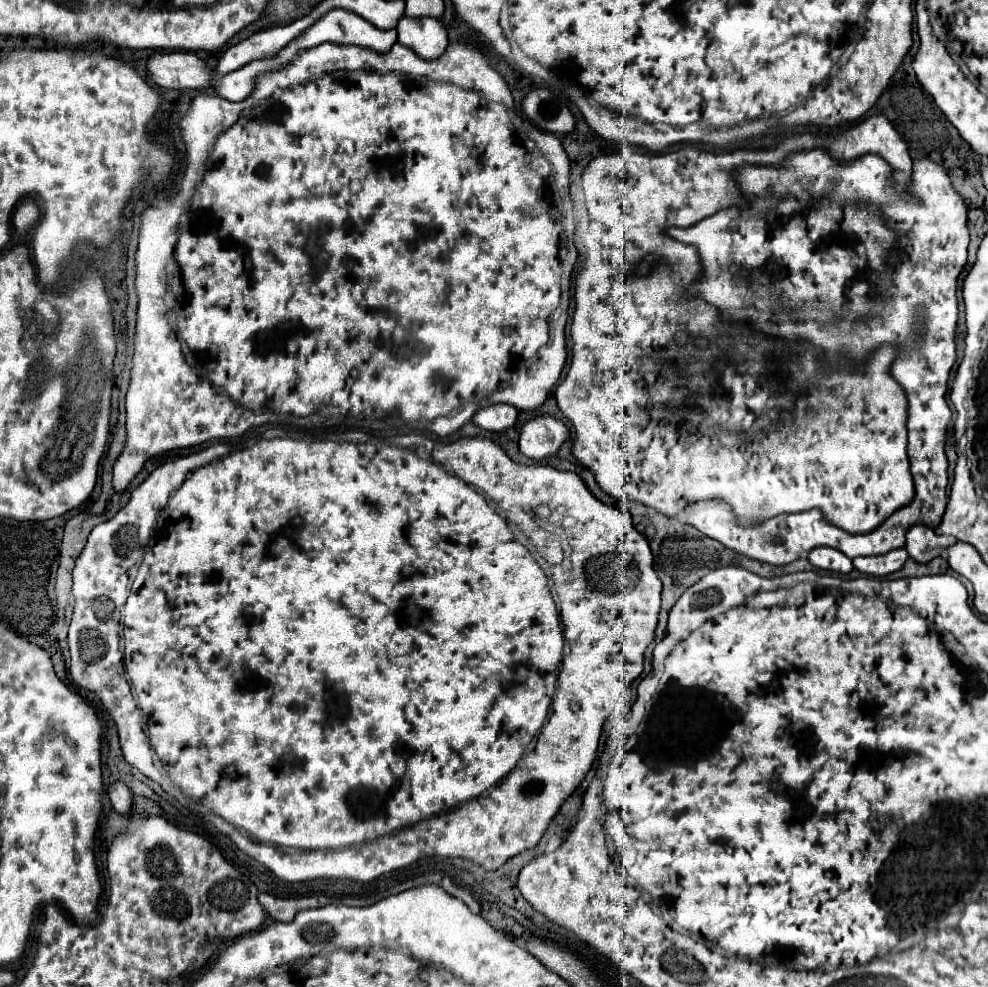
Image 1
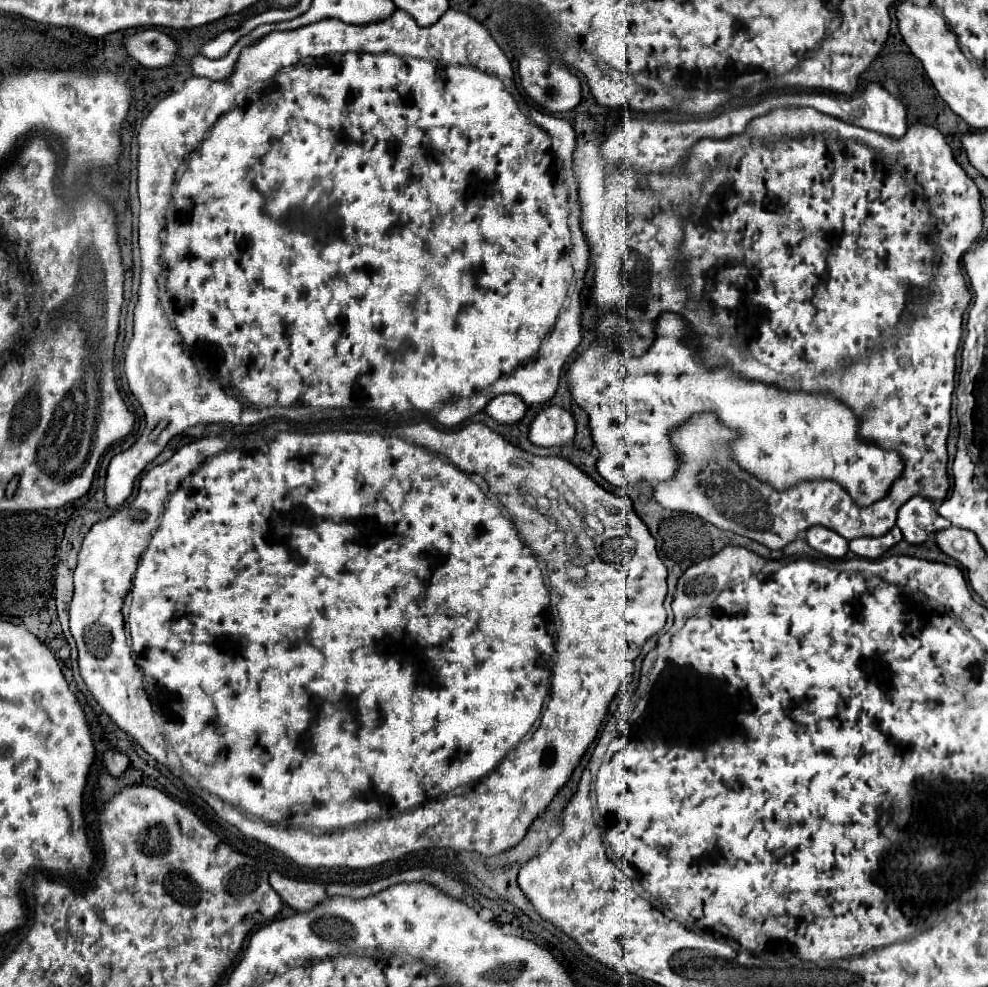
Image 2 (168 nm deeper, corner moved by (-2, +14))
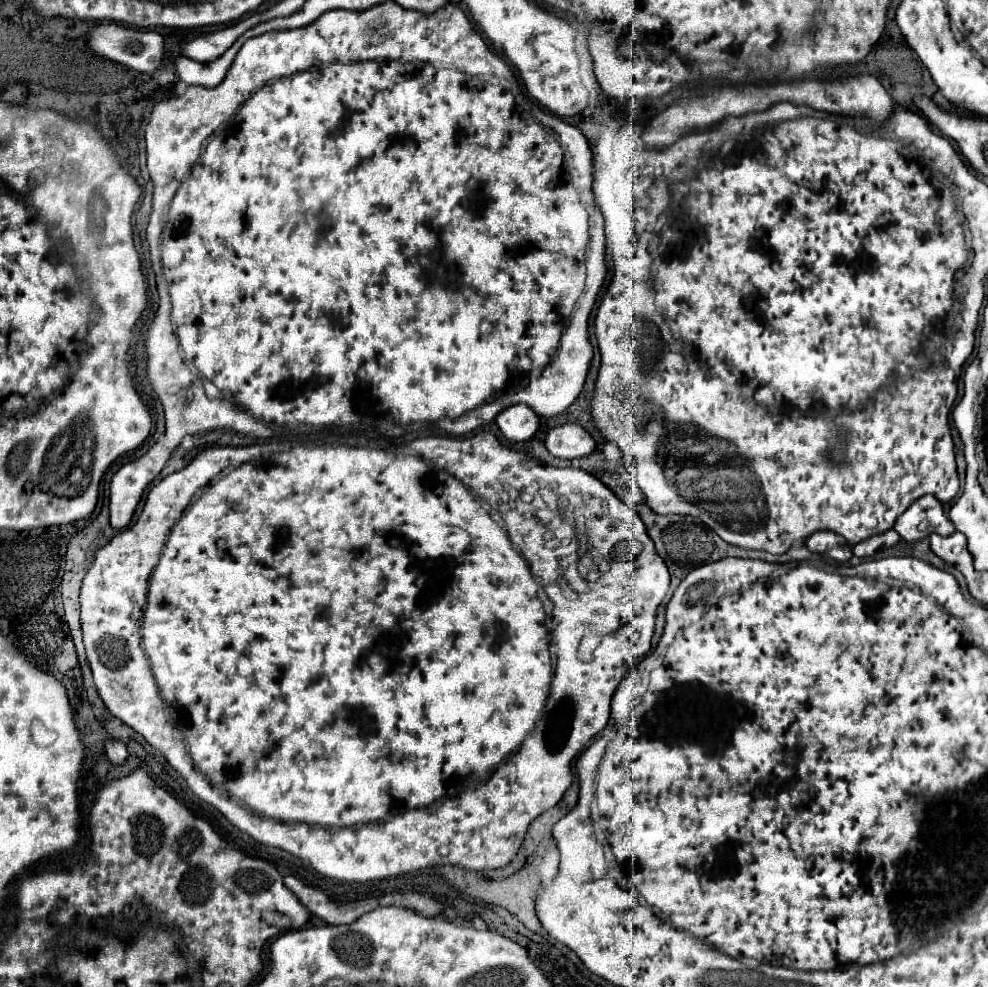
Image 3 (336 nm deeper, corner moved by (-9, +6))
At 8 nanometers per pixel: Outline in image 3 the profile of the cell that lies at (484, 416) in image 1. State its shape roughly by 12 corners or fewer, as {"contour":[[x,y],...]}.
{"contour":[[512,405],[496,417],[502,435],[516,443],[540,427],[528,405]]}

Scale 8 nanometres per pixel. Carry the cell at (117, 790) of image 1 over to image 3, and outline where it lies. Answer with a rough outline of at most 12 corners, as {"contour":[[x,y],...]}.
{"contour":[[118,739],[104,745],[108,761],[124,763],[128,757],[126,745]]}

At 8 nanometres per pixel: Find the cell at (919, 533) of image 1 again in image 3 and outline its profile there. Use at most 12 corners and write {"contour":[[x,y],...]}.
{"contour":[[932,495],[914,501],[896,519],[902,539],[946,537],[954,525]]}

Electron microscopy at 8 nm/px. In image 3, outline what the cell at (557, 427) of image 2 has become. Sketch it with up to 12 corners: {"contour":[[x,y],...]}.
{"contour":[[576,423],[554,427],[546,449],[558,459],[594,453],[596,441]]}

